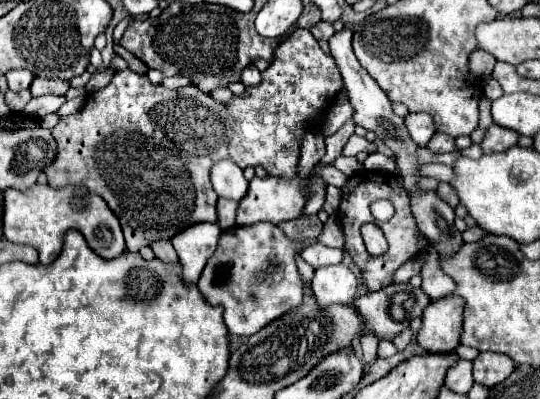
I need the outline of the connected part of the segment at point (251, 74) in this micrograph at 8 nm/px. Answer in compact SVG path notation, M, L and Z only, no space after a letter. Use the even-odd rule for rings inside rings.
M249 65L243 69L243 75L241 75L241 83L245 87L257 87L261 83L261 71L255 67L255 65Z

